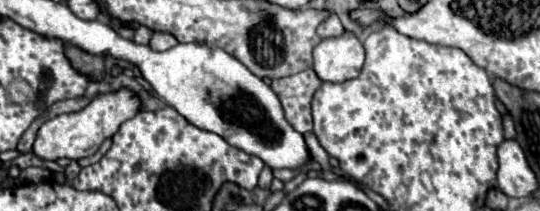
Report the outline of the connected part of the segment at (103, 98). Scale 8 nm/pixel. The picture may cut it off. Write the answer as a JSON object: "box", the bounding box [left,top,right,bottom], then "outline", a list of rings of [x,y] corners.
{"box":[32,89,140,161],"outline":[[[128,89],[98,95],[80,113],[66,113],[66,115],[58,115],[58,117],[46,121],[36,133],[36,141],[32,145],[32,155],[36,155],[38,159],[44,159],[44,161],[58,161],[62,157],[66,157],[66,159],[90,157],[98,151],[98,147],[102,145],[104,139],[112,137],[126,119],[132,119],[138,113],[138,105],[140,105],[140,101]]]}

